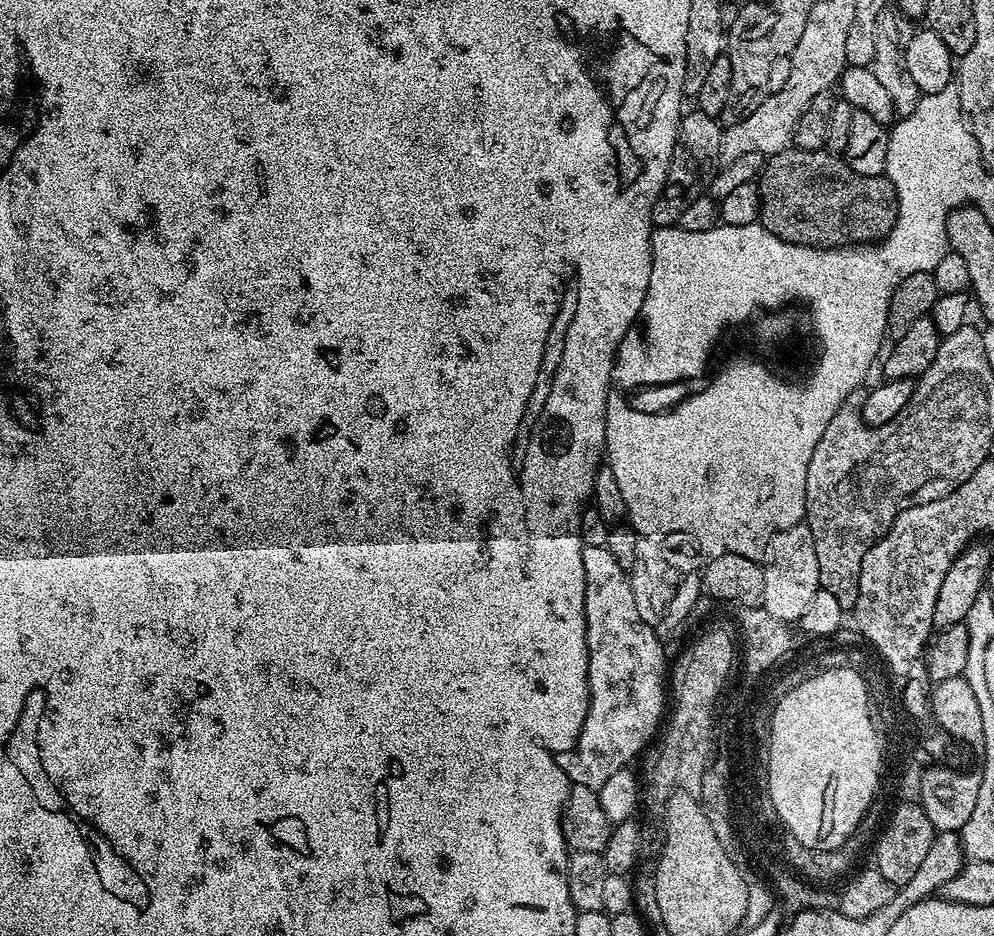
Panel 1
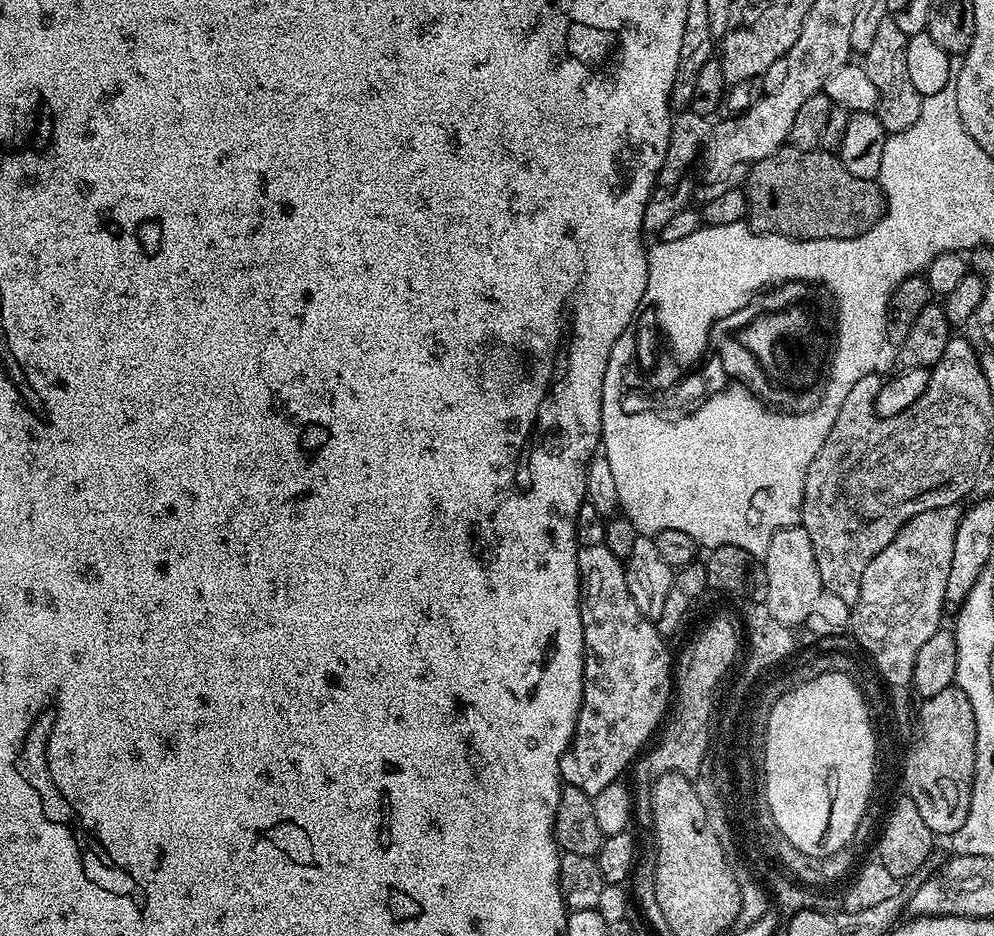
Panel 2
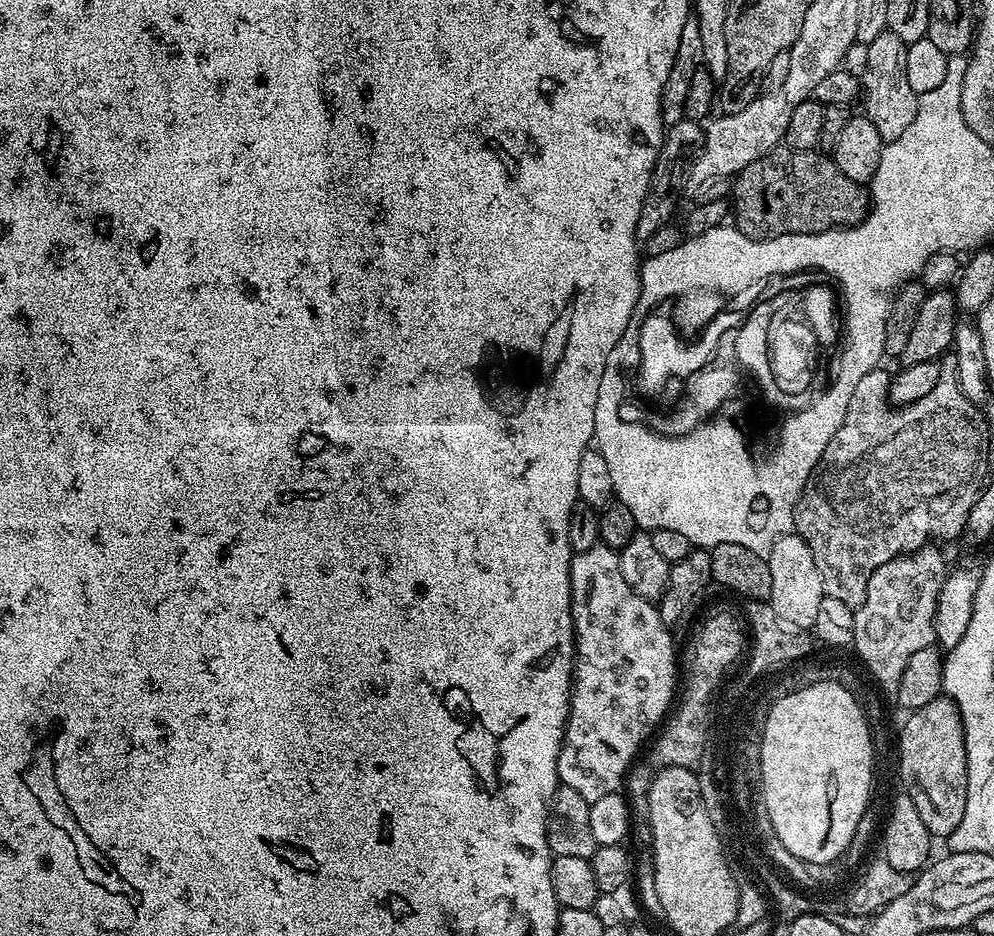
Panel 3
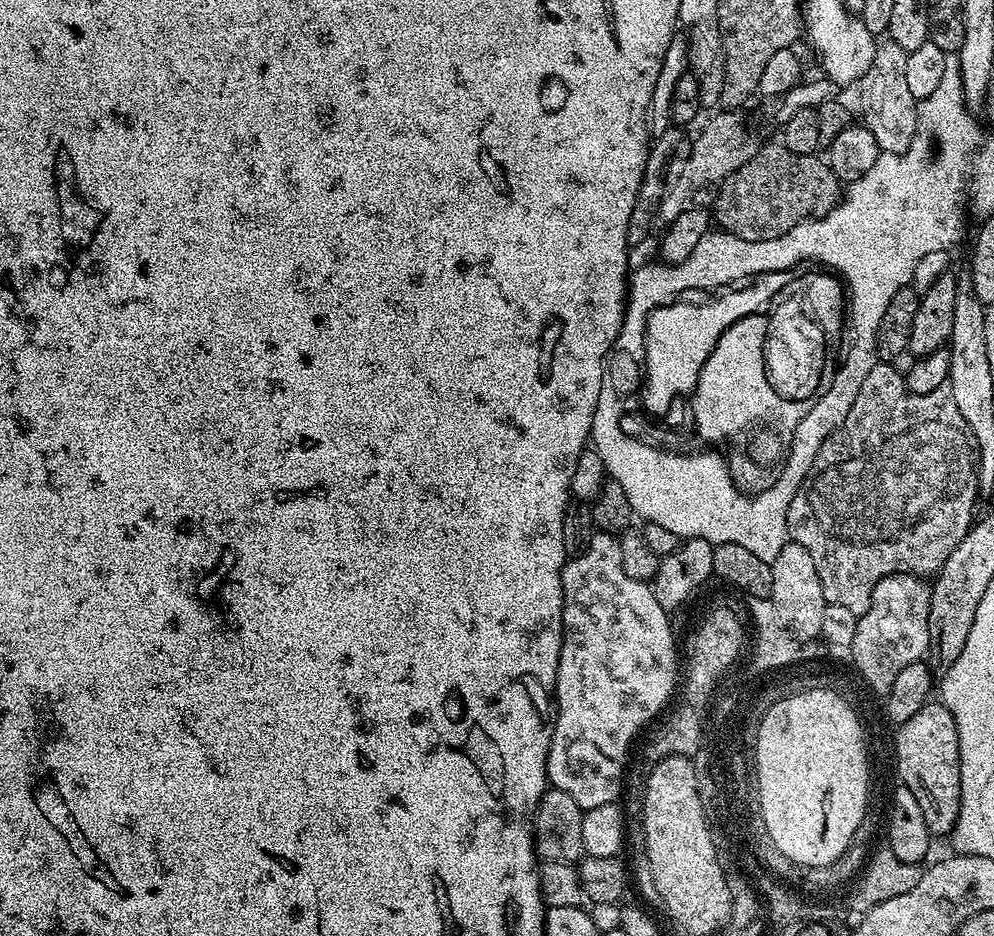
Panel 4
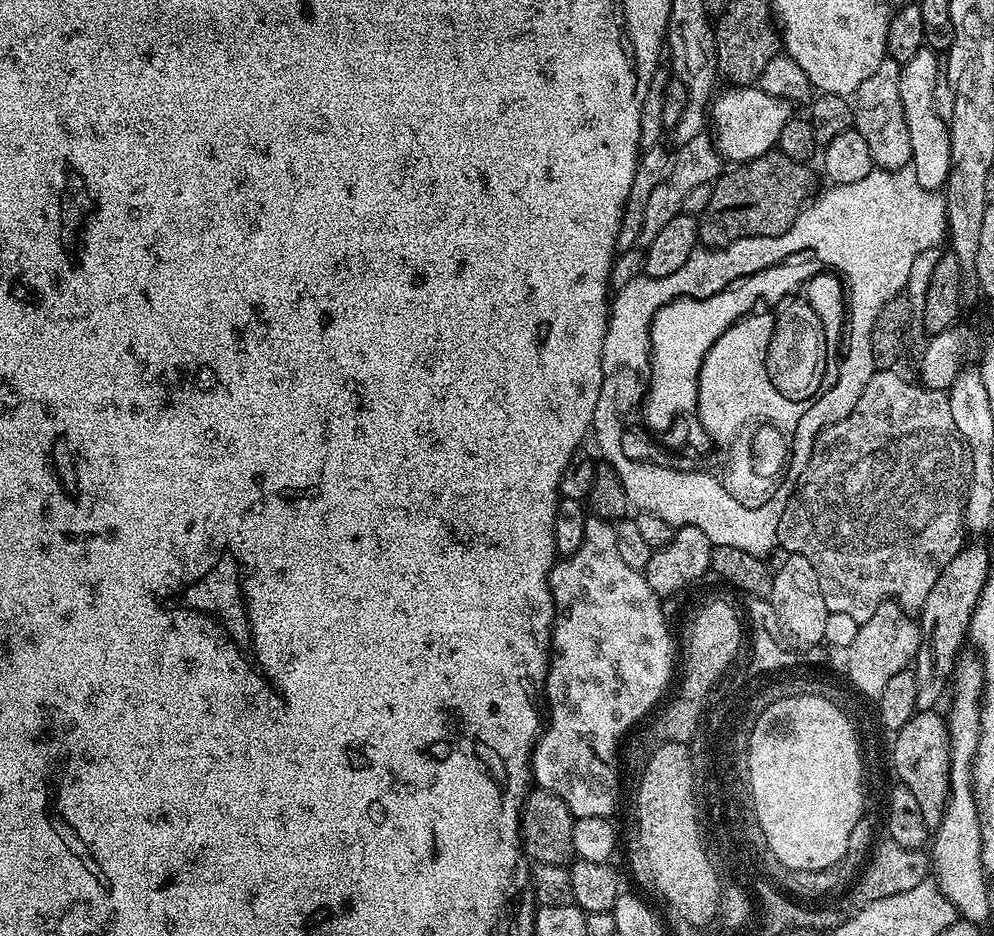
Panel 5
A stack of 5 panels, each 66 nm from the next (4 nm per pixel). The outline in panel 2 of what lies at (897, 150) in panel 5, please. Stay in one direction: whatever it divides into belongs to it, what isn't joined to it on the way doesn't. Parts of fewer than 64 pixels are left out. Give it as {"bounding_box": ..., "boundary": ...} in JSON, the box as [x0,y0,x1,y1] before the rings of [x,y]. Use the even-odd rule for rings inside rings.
{"bounding_box":[862,18,922,134],"boundary":[[[886,18],[874,34],[874,42],[868,52],[863,53],[862,63],[866,74],[870,74],[870,82],[880,95],[880,107],[878,115],[884,131],[891,134],[901,132],[910,126],[914,126],[914,121],[918,119],[918,110],[922,95],[914,88],[914,83],[910,80],[910,73],[907,69],[907,44],[909,36],[902,34],[898,30],[898,25],[890,18]]]}

